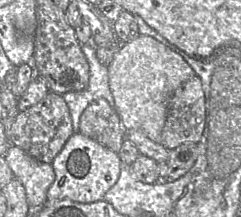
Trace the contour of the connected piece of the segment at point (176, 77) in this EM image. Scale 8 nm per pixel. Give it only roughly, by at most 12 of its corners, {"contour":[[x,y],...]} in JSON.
{"contour":[[147,35],[109,64],[125,129],[160,143],[170,97],[196,76]]}

